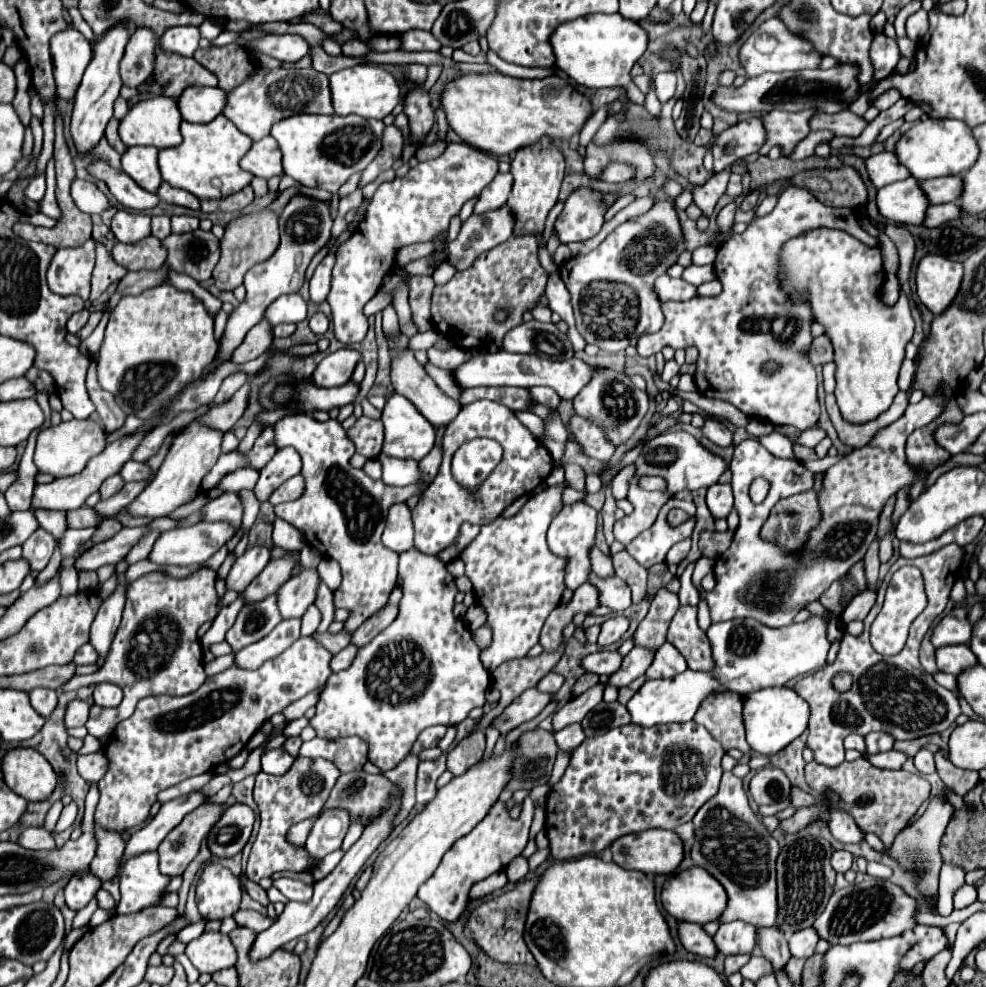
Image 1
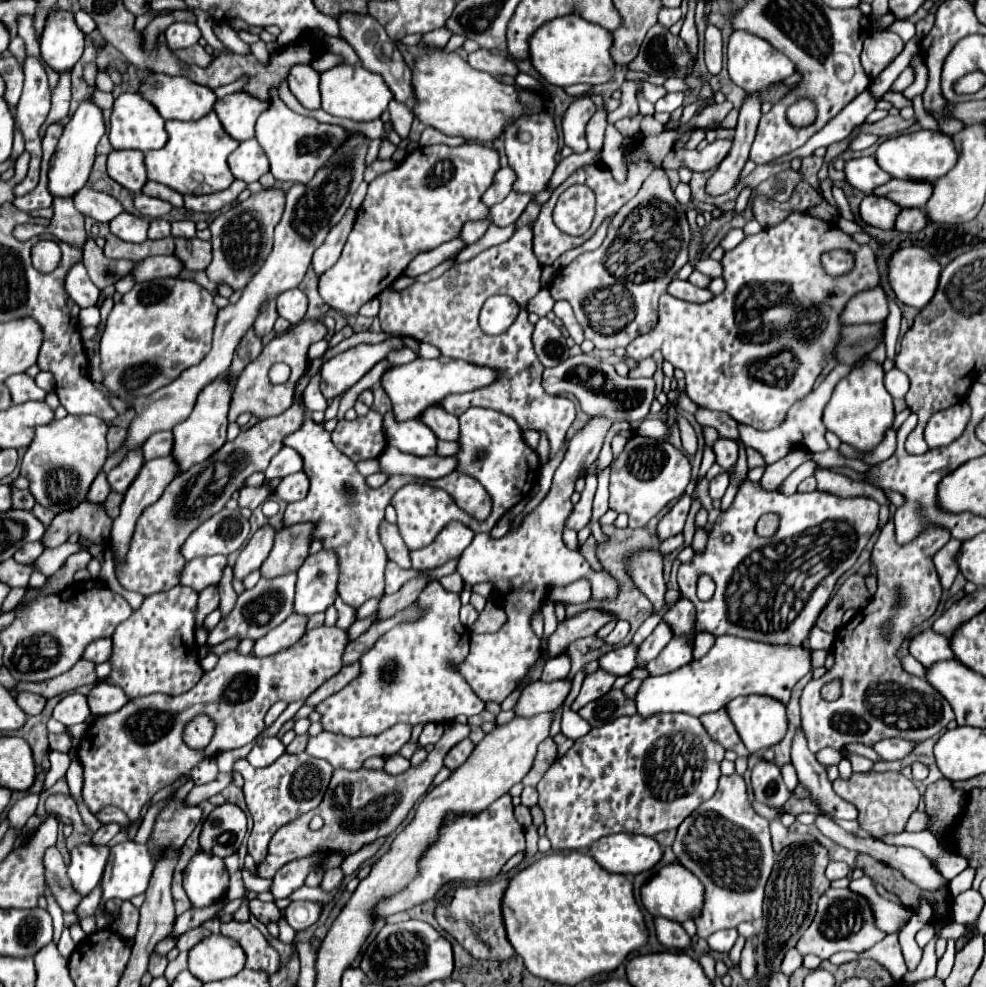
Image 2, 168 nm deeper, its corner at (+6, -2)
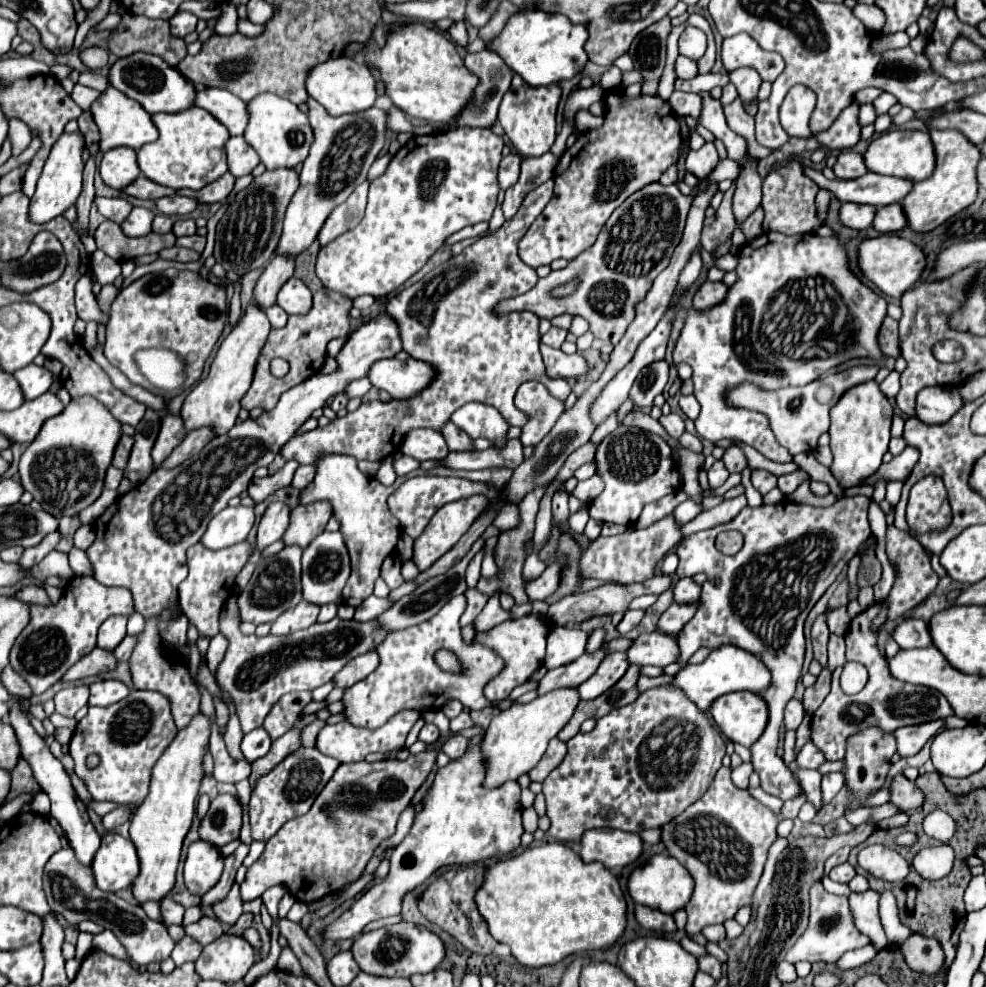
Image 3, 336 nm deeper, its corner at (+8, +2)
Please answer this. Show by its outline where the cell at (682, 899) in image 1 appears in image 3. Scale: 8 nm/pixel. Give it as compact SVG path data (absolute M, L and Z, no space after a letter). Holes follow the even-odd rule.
M654 855L644 867L638 867L632 871L632 875L628 879L628 891L636 903L672 915L686 907L688 899L694 893L694 879L688 873L688 869L684 865L680 865L674 857Z

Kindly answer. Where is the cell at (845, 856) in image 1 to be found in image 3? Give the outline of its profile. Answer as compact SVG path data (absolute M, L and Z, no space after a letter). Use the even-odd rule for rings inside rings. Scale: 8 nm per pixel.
M848 863L836 865L836 867L828 873L828 877L830 877L832 881L838 881L838 883L848 883L854 875L856 875L856 873L854 873L854 867L848 865Z

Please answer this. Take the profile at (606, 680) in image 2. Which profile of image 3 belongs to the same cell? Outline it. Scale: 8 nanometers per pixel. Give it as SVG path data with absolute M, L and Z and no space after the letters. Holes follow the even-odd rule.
M612 653L604 657L596 673L578 687L580 699L596 699L604 691L608 691L626 673L626 669L628 661L624 661L624 653Z

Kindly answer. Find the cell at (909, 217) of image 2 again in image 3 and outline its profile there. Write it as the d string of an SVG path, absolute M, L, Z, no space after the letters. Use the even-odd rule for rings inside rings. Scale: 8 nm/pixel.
M900 203L896 205L886 205L886 207L880 207L876 211L876 219L874 219L874 229L880 231L880 233L894 233L894 231L900 231L908 225L906 221L906 213L902 209Z

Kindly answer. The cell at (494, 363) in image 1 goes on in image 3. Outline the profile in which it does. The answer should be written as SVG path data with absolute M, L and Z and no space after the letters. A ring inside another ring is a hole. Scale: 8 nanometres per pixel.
M408 357L406 361L384 359L372 367L368 379L376 389L384 389L392 395L392 399L404 401L420 395L436 377L436 369L432 363L418 361Z

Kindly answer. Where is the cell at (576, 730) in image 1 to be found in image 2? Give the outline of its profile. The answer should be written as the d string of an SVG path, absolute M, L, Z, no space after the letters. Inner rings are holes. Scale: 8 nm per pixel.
M572 689L570 695L568 695L566 701L564 701L564 713L562 713L562 733L564 733L566 737L570 737L570 739L584 737L584 735L590 731L590 725L588 725L576 711L570 709L572 703L574 703L574 699L576 699L576 695L578 695L578 691Z

